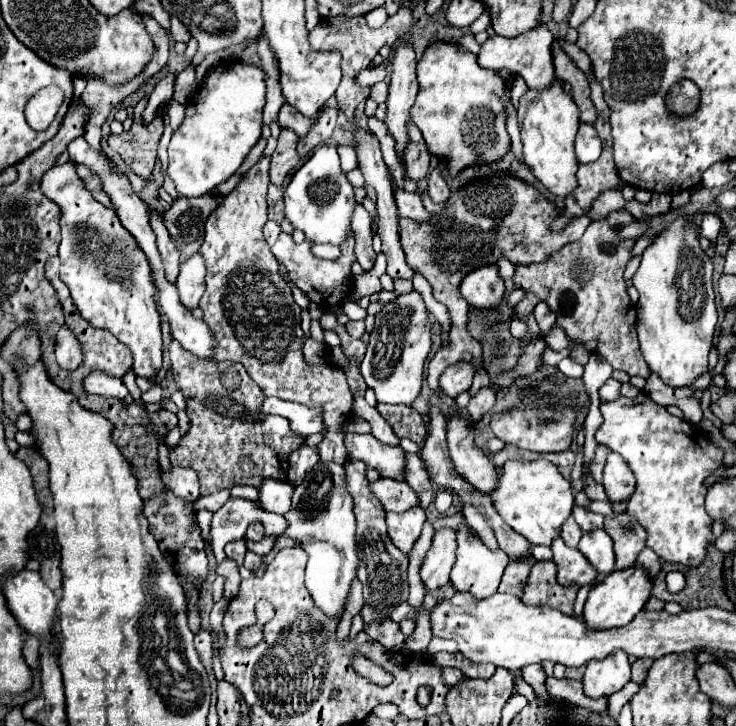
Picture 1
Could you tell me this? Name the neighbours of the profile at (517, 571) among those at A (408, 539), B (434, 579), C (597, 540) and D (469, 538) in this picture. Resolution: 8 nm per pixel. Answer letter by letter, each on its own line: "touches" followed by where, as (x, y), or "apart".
A: apart
B: apart
C: apart
D: touches (502, 575)

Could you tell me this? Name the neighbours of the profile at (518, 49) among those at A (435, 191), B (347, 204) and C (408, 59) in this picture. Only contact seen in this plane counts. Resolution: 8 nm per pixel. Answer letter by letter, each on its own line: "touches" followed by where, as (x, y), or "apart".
A: apart
B: apart
C: apart

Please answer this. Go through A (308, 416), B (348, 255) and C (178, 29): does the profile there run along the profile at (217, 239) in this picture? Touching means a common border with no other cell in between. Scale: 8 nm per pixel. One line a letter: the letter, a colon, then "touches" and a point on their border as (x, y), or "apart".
A: touches (302, 404)
B: touches (275, 257)
C: apart

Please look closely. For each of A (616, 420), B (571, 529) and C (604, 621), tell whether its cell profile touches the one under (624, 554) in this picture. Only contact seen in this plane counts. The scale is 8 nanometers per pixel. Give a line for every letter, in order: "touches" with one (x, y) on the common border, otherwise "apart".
A: touches (639, 524)
B: apart
C: touches (623, 570)

